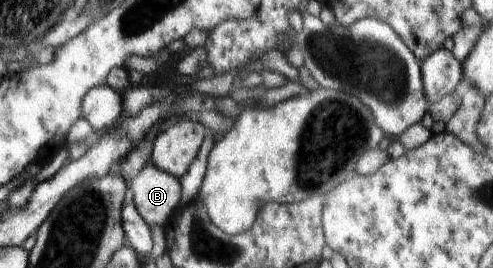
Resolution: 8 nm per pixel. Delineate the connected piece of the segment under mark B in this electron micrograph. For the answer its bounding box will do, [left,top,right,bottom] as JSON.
[129,163,180,228]

